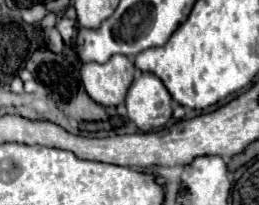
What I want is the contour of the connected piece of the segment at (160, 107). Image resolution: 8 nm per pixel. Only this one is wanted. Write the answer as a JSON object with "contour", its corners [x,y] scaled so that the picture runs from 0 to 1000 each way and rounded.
{"contour":[[[533,361],[486,459],[494,576],[548,634],[587,644],[625,615],[664,566],[664,478],[625,410],[625,390],[595,361]]]}

